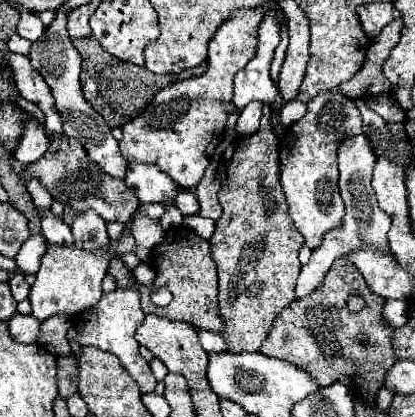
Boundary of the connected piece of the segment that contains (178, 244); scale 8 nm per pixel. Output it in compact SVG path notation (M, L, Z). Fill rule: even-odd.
M187 226L171 228L165 234L165 242L153 248L151 252L151 268L157 272L157 278L153 286L141 288L141 308L145 314L157 314L169 320L189 322L199 330L213 330L213 332L225 330L217 304L217 264L211 258L211 248L207 240L197 236ZM159 286L169 288L169 292L173 294L171 304L165 308L159 308L151 302L151 292Z

